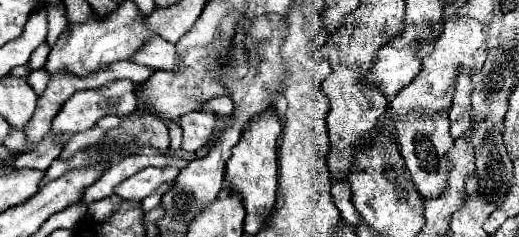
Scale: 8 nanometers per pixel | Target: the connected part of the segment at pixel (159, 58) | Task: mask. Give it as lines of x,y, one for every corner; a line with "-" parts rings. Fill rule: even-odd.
151,38
141,48
141,52
137,52
137,56
133,56
133,62
151,66
155,70
173,70
173,68
177,68
179,56
177,56
175,44
165,42
161,38

